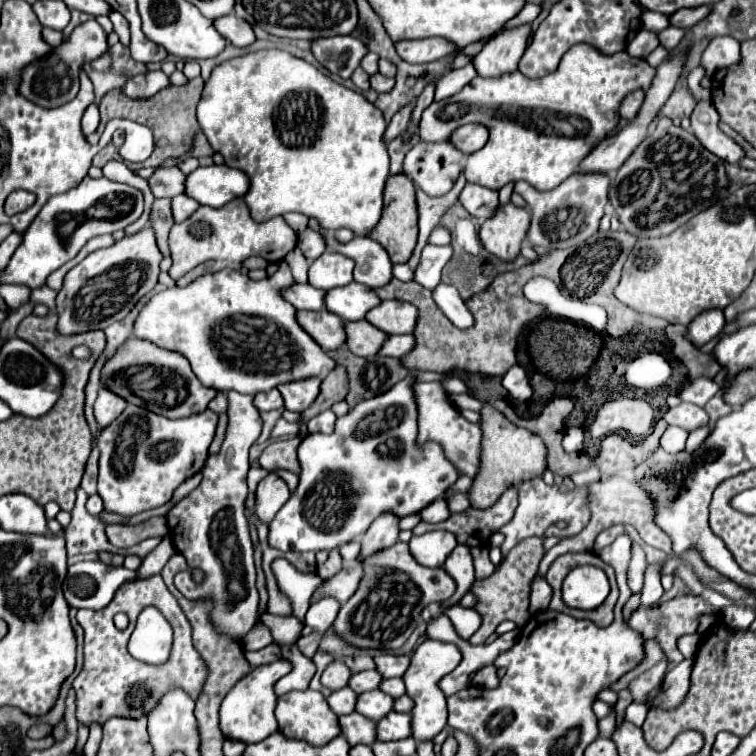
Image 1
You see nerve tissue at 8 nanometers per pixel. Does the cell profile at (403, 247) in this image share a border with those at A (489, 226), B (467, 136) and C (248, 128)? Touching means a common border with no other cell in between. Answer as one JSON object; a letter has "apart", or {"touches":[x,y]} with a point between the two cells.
{"A":"apart","B":"apart","C":{"touches":[382,206]}}

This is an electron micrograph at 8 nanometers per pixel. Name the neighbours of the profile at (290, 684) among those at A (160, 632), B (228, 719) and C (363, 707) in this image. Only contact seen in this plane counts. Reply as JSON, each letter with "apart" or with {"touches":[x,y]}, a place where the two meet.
{"A":"apart","B":{"touches":[283,675]},"C":"apart"}

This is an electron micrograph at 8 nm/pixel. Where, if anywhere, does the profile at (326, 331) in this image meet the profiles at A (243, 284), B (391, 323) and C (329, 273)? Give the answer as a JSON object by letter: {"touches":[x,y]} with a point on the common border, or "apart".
{"A":{"touches":[308,334]},"B":"apart","C":"apart"}

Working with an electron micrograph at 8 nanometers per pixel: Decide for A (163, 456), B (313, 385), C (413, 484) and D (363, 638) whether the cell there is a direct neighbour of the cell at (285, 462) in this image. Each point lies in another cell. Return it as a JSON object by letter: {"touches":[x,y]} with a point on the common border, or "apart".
{"A":"apart","B":"apart","C":{"touches":[298,458]},"D":"apart"}

